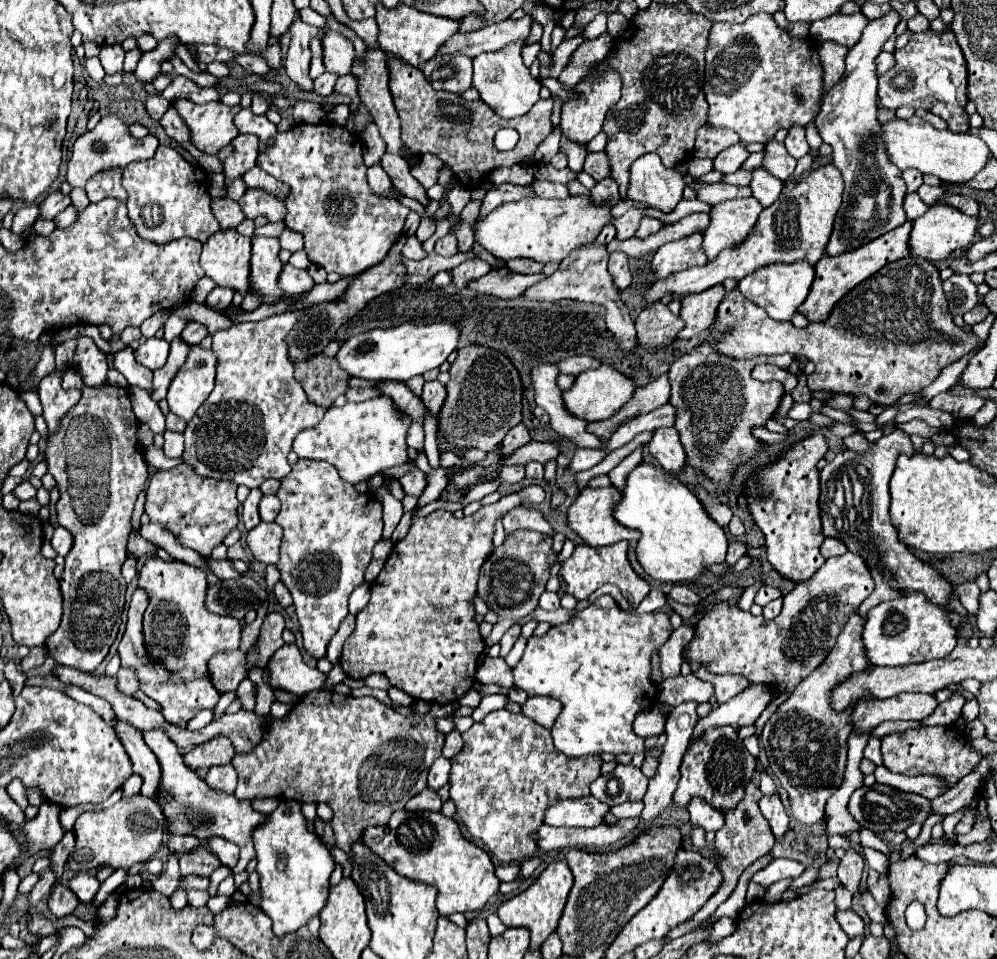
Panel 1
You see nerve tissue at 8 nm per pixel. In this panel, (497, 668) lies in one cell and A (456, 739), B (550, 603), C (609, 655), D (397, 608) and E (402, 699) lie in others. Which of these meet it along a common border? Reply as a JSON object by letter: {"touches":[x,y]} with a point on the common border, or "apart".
{"A":"apart","B":"apart","C":{"touches":[513,677]},"D":{"touches":[475,673]},"E":"apart"}

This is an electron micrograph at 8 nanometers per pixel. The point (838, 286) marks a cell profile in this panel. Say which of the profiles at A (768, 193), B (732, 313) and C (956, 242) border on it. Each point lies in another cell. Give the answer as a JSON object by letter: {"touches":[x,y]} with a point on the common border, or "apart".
{"A":"apart","B":{"touches":[856,285]},"C":{"touches":[909,238]}}

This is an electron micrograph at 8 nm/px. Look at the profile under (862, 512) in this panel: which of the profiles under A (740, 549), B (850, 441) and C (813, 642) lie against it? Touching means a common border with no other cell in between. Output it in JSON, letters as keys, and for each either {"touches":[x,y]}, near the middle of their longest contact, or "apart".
{"A":"apart","B":{"touches":[857,451]},"C":{"touches":[870,573]}}

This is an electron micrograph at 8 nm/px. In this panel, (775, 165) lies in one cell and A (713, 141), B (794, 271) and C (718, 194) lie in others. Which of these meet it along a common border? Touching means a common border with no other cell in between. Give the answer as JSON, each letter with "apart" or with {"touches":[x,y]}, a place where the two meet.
{"A":"apart","B":"apart","C":"apart"}

